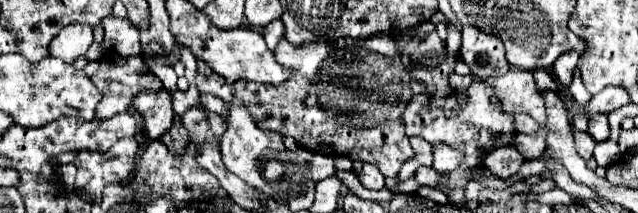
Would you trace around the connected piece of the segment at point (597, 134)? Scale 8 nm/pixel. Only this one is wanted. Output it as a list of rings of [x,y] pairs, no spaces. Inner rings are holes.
[[[600,114],[598,118],[590,118],[590,124],[588,124],[588,134],[594,138],[594,140],[606,140],[610,136],[610,128],[608,128],[608,118],[606,114]]]

